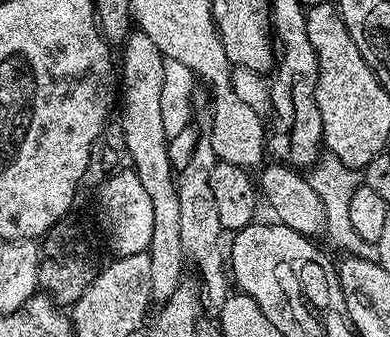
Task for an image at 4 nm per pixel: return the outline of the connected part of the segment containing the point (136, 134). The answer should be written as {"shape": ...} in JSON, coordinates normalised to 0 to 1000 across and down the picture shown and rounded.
{"shape":[[[356,86],[331,95],[315,125],[318,157],[308,178],[308,353],[303,374],[315,383],[315,404],[323,409],[323,436],[331,475],[341,504],[359,540],[372,552],[374,573],[385,582],[395,617],[395,677],[387,724],[374,754],[385,760],[385,828],[387,875],[397,896],[413,899],[436,887],[467,846],[467,792],[477,786],[472,742],[464,715],[464,632],[459,629],[459,593],[451,561],[451,513],[433,478],[431,424],[433,407],[421,389],[421,362],[413,344],[410,285],[415,252],[423,243],[421,178],[423,166],[385,110]]]}

